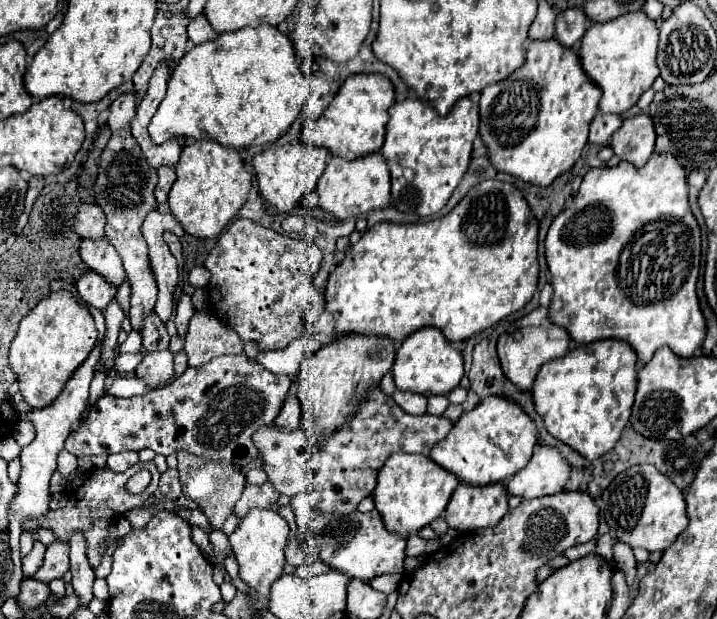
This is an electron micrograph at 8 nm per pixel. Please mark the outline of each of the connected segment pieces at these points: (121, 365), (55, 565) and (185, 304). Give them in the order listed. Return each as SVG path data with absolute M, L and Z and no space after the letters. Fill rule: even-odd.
M138 352L138 354L118 354L116 360L114 360L114 368L116 368L116 372L118 372L118 374L134 372L136 366L138 366L138 362L142 360L142 356L144 356L142 352Z
M56 540L48 546L46 556L44 556L44 564L34 574L34 578L42 580L42 582L50 582L54 578L62 578L68 568L70 568L70 564L68 564L68 544Z
M182 294L182 296L178 298L178 304L176 304L176 318L174 318L176 328L178 328L180 334L186 334L188 322L190 322L190 316L192 316L192 314L194 314L194 304L192 304L192 300L190 300L188 294Z

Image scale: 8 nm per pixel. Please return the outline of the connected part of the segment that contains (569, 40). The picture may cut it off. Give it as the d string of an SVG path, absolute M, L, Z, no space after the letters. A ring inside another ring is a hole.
M568 8L558 14L556 40L568 48L576 48L588 28L588 16L582 8Z

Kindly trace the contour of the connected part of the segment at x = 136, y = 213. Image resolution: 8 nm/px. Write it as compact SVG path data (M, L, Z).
M134 92L118 96L110 106L108 126L112 130L112 136L100 158L100 168L94 182L94 196L106 214L106 238L116 248L116 252L120 254L124 262L126 280L130 282L130 290L132 290L130 292L130 320L132 320L132 328L140 330L142 320L154 310L156 294L158 294L156 278L150 268L146 240L142 236L144 218L148 216L148 212L158 208L158 202L154 196L154 188L158 186L158 172L152 166L148 166L138 142L134 140L130 132L130 122L136 116L136 108L138 108L138 96Z

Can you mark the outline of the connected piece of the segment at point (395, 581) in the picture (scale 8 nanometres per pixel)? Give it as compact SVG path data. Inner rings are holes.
M380 574L376 578L370 580L370 584L376 588L376 590L382 590L382 592L392 592L398 588L400 584L400 574Z

